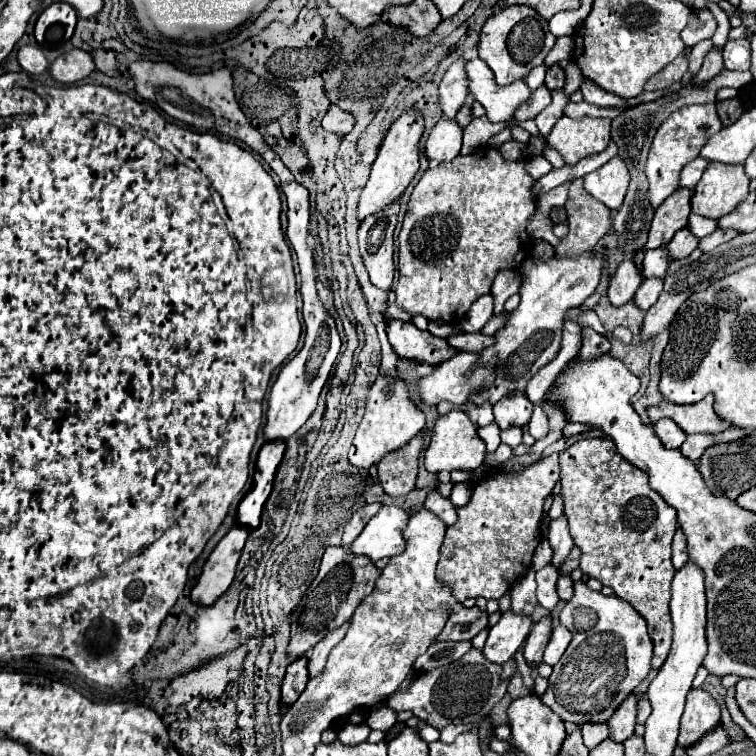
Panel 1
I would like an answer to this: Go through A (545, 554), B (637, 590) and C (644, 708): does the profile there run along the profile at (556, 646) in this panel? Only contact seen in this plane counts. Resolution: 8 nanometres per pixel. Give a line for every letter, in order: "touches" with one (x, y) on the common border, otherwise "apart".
A: apart
B: apart
C: apart

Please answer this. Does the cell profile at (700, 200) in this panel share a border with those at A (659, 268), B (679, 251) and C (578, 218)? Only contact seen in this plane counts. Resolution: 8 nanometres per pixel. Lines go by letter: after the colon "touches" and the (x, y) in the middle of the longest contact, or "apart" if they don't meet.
A: apart
B: apart
C: apart

